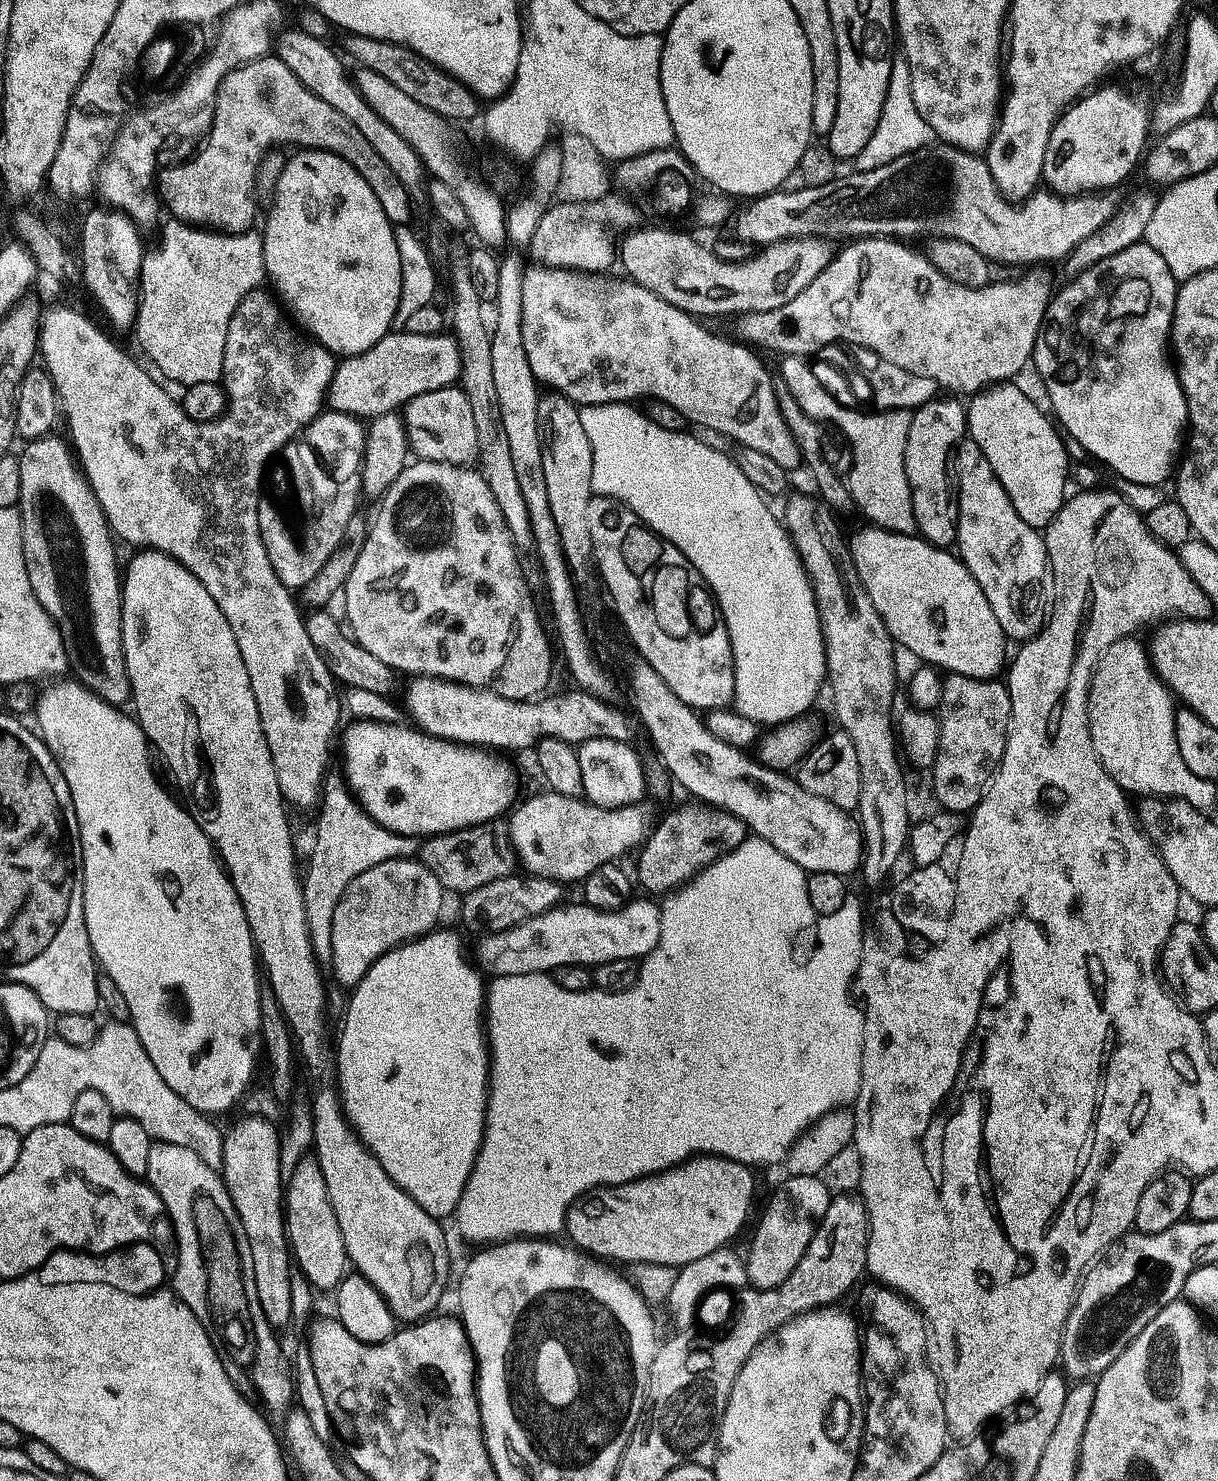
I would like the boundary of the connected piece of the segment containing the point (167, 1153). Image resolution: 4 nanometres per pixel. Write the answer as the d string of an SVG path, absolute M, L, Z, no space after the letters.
M153 1143L150 1150L149 1170L146 1177L151 1191L162 1198L168 1216L172 1219L174 1249L176 1248L176 1273L170 1276L170 1288L175 1299L194 1314L194 1318L208 1322L213 1319L211 1304L208 1301L208 1274L202 1242L198 1238L198 1226L194 1218L197 1200L207 1198L214 1201L218 1209L225 1212L231 1226L238 1218L238 1210L230 1198L228 1188L218 1172L202 1160L198 1154L183 1146Z

